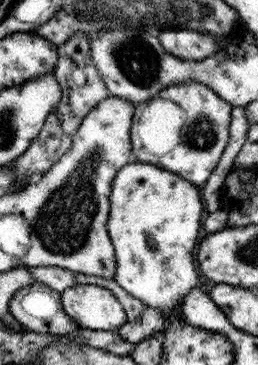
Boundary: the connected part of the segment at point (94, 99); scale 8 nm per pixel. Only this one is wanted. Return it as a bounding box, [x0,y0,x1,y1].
[52,33,110,135]

